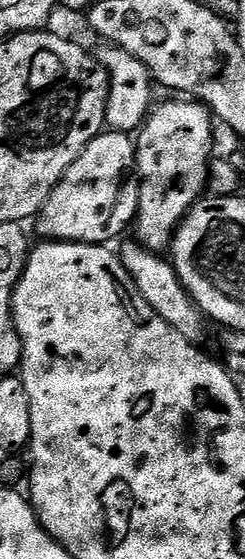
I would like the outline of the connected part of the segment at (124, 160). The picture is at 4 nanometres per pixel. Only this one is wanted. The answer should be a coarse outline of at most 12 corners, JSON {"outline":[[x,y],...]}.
{"outline":[[132,136],[94,137],[35,219],[108,244],[138,216]]}

